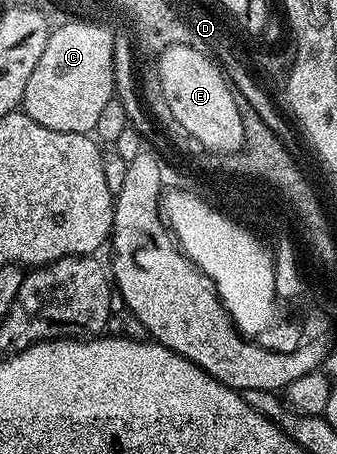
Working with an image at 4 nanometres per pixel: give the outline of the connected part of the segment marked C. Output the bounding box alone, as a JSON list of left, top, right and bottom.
[21,20,116,134]

